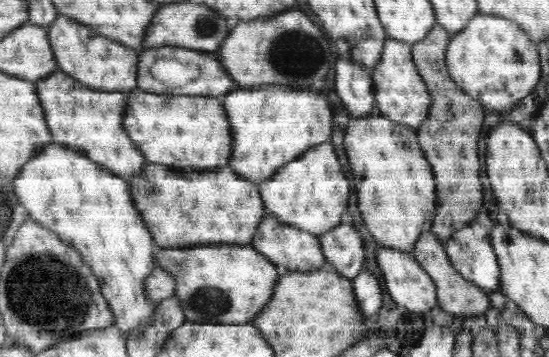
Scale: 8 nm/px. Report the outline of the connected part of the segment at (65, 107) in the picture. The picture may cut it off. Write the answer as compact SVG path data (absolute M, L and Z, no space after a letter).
M59 69L35 83L55 144L87 155L91 161L128 182L131 177L138 177L143 172L148 163L147 157L143 156L139 148L135 148L134 141L124 129L123 117L126 117L127 101L131 99L131 93L86 88Z

